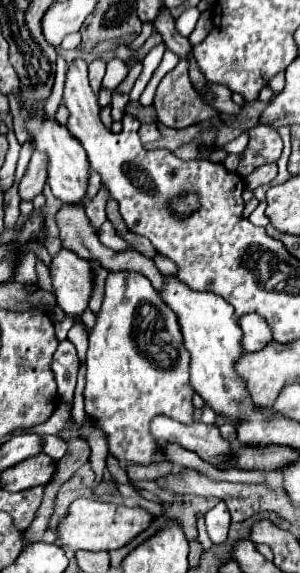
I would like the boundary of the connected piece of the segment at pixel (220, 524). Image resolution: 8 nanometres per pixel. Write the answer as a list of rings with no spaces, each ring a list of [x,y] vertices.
[[[223,502],[213,506],[205,514],[205,524],[207,524],[207,534],[209,534],[211,542],[213,544],[223,544],[227,540],[227,532],[229,532],[229,524],[231,524],[227,506],[223,506]]]

